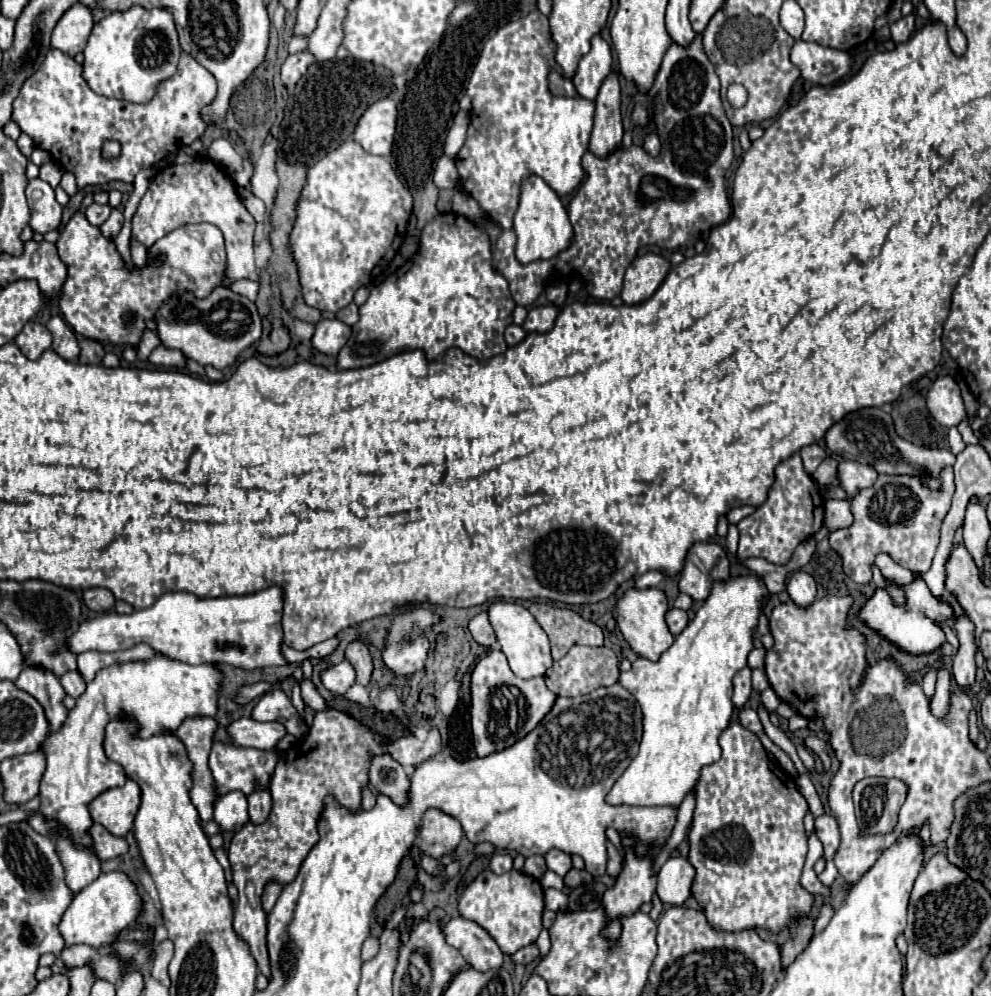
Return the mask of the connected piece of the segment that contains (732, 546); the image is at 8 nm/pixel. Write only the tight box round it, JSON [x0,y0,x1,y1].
[725,524,739,556]

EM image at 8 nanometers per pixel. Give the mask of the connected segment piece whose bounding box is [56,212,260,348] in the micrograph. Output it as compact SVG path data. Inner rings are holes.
M76 212L66 228L62 230L58 242L58 256L68 268L66 284L62 284L62 296L60 296L60 310L66 318L66 322L84 338L92 338L98 342L110 342L110 344L128 344L136 348L142 342L142 336L146 332L146 322L154 320L158 308L170 300L170 296L178 296L178 292L194 292L198 298L206 298L214 288L228 286L232 292L238 292L246 296L248 300L256 300L258 296L258 282L252 280L234 280L234 284L222 284L222 272L226 272L226 246L222 240L222 232L214 228L214 224L188 224L182 228L176 228L174 232L166 234L162 240L158 240L154 246L148 248L146 264L144 266L126 266L120 252L116 250L114 240L104 238L100 228L90 224L84 216L84 212Z

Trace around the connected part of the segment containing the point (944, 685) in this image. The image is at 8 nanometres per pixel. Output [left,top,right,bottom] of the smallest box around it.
[930,670,950,718]

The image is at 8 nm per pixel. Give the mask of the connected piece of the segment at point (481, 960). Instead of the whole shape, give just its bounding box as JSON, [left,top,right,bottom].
[442,918,502,972]

